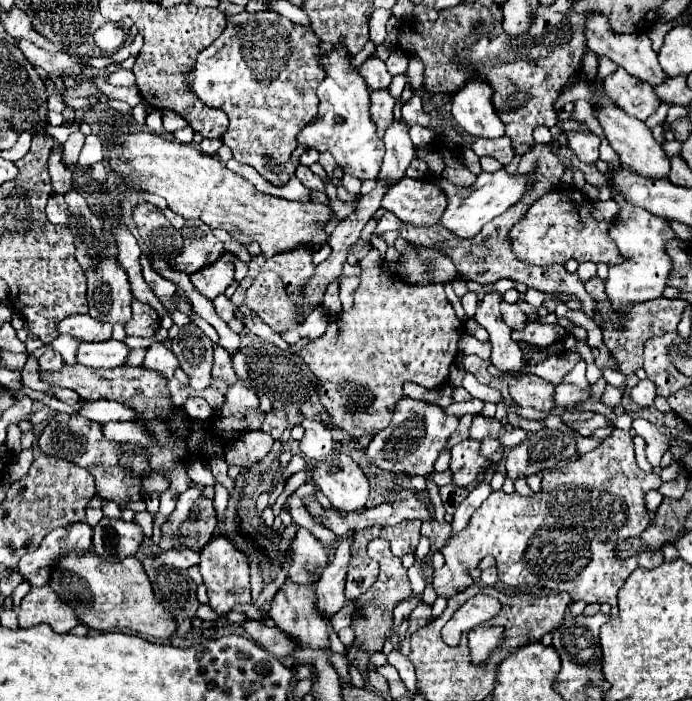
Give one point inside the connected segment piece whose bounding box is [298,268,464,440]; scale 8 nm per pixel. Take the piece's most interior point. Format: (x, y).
(395, 333)

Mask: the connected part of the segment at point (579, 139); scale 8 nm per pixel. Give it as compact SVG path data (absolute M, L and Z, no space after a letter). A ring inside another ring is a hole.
M564 130L568 138L570 150L586 164L594 164L598 160L598 146L600 138L592 132L580 132L580 130Z

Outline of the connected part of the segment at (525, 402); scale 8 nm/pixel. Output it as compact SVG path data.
M526 374L520 378L502 376L510 384L510 396L520 406L530 406L540 412L550 412L554 408L554 384L544 382L534 374Z

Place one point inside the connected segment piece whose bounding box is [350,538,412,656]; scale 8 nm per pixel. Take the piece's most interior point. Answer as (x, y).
(372, 619)

